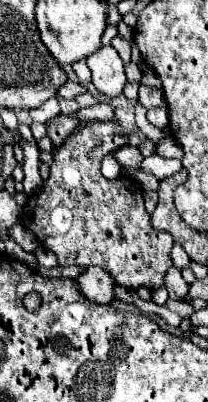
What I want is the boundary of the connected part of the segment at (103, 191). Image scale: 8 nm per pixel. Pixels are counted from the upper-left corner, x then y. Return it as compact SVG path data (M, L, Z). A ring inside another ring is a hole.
M80 122L78 128L76 128L76 130L74 130L74 132L72 132L72 134L70 134L60 146L52 148L54 162L52 162L52 166L50 166L50 178L48 178L46 184L42 184L42 188L40 188L38 192L34 192L34 196L28 196L28 202L26 202L26 206L24 206L24 214L22 214L20 222L22 222L22 224L24 224L24 226L26 226L26 228L38 238L38 242L40 242L42 246L46 246L50 252L56 254L60 266L82 266L82 268L88 268L88 266L100 266L102 270L110 272L110 274L116 278L116 282L118 282L120 286L124 286L124 288L128 288L128 290L136 290L136 288L140 288L140 286L154 290L154 288L164 286L164 274L166 274L168 268L172 266L170 250L172 250L172 246L174 246L174 240L172 240L172 236L170 236L168 232L160 232L160 230L152 228L150 216L148 216L148 212L144 210L142 188L136 184L136 180L132 180L132 178L106 180L106 178L102 176L102 172L100 172L100 160L102 160L107 154L116 152L116 150L120 150L120 148L124 148L126 144L128 144L126 130L124 130L118 122Z

